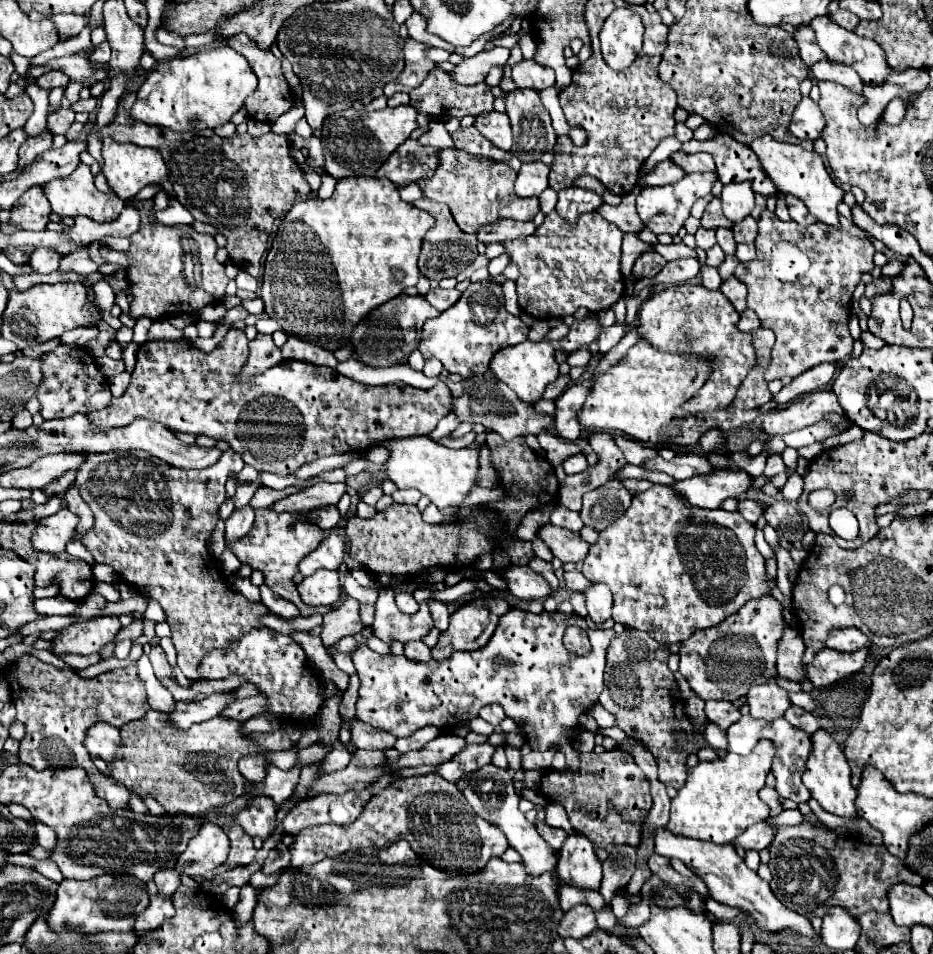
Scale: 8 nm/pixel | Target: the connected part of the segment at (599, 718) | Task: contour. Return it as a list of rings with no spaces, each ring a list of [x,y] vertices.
[[[599,702],[589,710],[589,714],[595,718],[595,722],[603,728],[609,728],[609,726],[615,726],[615,716],[611,716]]]

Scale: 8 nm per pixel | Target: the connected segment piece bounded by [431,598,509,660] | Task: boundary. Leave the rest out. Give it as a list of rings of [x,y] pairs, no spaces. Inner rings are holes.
[[[481,598],[481,600],[475,600],[475,602],[469,602],[465,606],[459,606],[453,614],[451,614],[451,620],[449,620],[449,630],[447,632],[441,632],[439,636],[439,642],[437,646],[431,650],[433,658],[435,660],[447,660],[451,658],[453,652],[457,650],[479,650],[483,648],[489,638],[493,636],[495,628],[497,628],[497,622],[499,618],[509,610],[509,604],[501,598]]]

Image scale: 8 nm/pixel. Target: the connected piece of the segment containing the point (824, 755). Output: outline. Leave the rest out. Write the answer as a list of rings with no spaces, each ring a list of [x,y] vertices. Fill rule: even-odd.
[[[819,730],[813,734],[813,750],[807,762],[807,770],[803,774],[803,784],[811,790],[813,798],[831,814],[841,818],[857,818],[855,808],[855,796],[857,790],[851,786],[851,768],[847,764],[847,758],[841,752],[841,746],[825,732]]]

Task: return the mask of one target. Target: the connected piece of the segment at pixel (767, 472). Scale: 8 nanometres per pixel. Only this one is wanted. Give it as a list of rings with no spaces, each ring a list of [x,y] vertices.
[[[775,454],[775,456],[771,456],[771,458],[767,460],[767,466],[765,466],[765,470],[763,470],[763,476],[765,476],[765,478],[773,478],[775,474],[779,474],[779,472],[783,472],[783,470],[785,470],[783,458],[781,458],[779,454]]]

